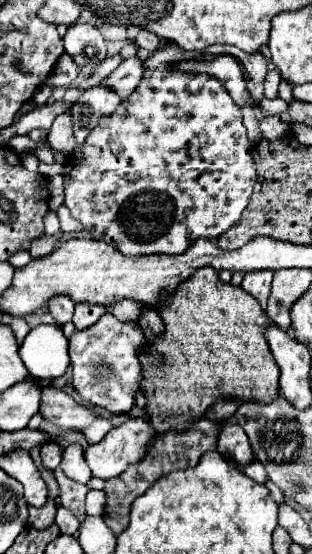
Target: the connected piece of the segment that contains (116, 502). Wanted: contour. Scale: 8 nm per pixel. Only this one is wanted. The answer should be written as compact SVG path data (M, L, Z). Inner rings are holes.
M106 492L106 510L104 510L104 522L106 526L118 536L128 526L130 506L140 496L138 492Z

